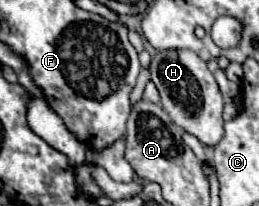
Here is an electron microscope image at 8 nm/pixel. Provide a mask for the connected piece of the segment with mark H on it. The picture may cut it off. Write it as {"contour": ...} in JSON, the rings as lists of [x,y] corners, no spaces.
{"contour":[[[168,49],[158,51],[152,57],[150,71],[152,83],[158,87],[160,93],[160,105],[170,115],[172,123],[178,125],[184,133],[194,135],[204,147],[216,147],[224,137],[224,99],[214,75],[206,67],[206,61],[198,59],[198,55],[188,49]]]}

